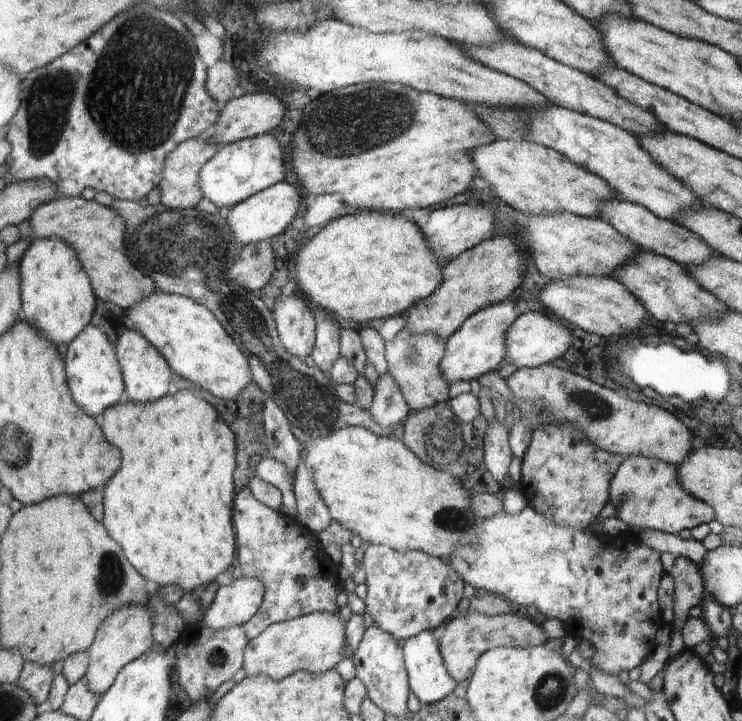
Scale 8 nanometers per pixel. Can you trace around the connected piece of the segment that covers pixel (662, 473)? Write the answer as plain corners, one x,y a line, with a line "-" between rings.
629,455
615,472
610,484
610,500
616,505
618,518
635,530
654,529
680,535
680,530
691,530
715,520
712,505
693,497
679,482
679,468
652,457

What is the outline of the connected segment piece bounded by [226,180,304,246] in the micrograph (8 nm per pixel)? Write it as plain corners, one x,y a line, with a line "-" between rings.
285,180
276,183
272,187
268,187
260,191
256,195
252,195
250,199
243,200
242,203
235,204
230,210
229,216
226,218
232,234
238,242
247,245
250,240
252,242
268,241
268,238
278,237
280,232
286,230
286,226
296,218
296,212
300,210
302,204
302,194
296,192
296,188
292,183

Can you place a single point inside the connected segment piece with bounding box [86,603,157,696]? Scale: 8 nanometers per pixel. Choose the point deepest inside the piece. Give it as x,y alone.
129,634

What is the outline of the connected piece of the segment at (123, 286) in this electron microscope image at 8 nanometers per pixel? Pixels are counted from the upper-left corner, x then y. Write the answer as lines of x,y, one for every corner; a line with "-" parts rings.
82,195
62,196
39,206
30,221
34,230
32,241
59,236
76,248
84,268
95,285
96,294
102,300
130,310
160,290
156,281
142,272
129,257
127,218
114,207
101,204
95,199
86,200

